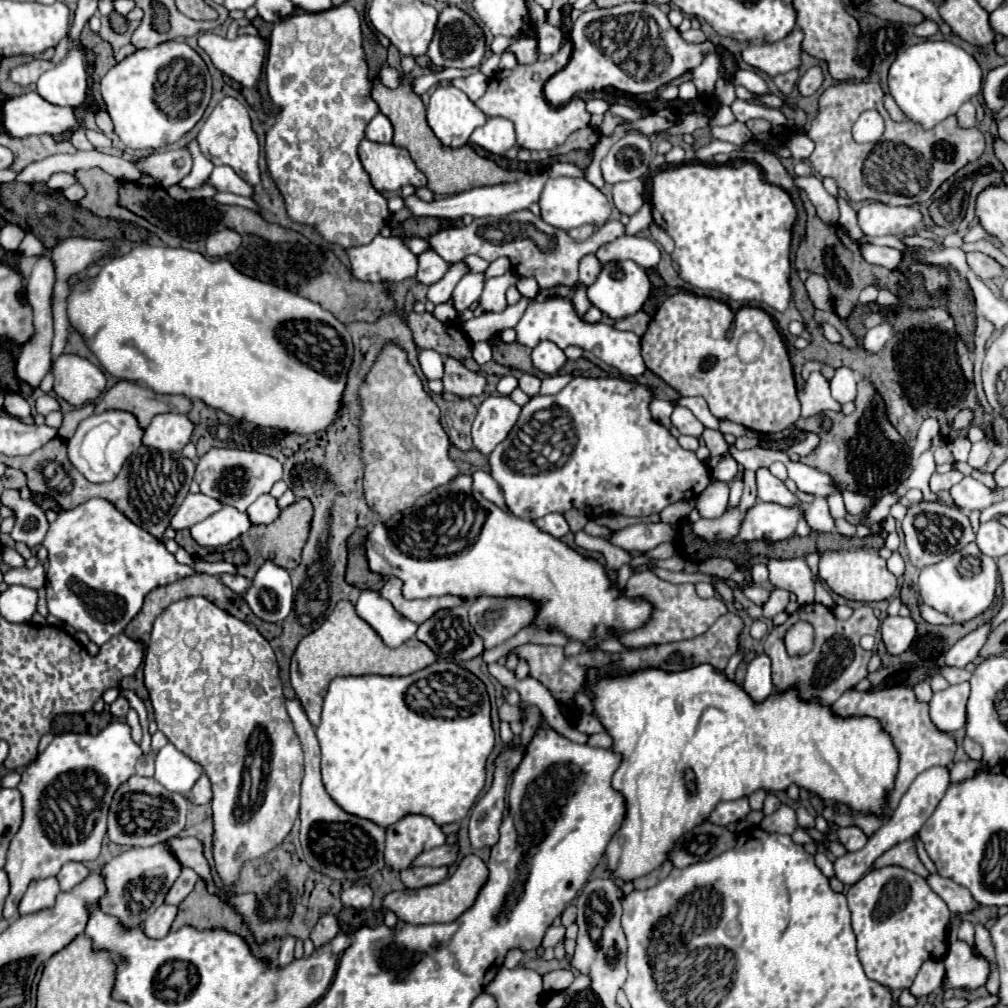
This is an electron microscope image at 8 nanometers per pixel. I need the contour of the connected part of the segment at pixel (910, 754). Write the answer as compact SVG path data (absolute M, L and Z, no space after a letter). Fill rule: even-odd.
M905 685L884 688L884 690L868 690L868 692L858 692L858 690L848 690L836 700L836 704L830 706L830 710L840 716L840 718L850 718L850 716L872 716L880 720L882 728L892 736L892 742L896 744L898 752L898 774L894 780L892 792L886 796L886 806L888 810L894 810L896 804L900 802L902 794L910 788L914 778L932 768L932 766L948 766L954 758L956 752L956 742L950 734L940 732L930 716L928 716L928 704L922 704L914 698L912 688Z

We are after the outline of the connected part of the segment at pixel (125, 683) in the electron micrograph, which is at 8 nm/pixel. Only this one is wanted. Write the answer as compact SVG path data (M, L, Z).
M138 668L138 672L134 676L128 676L128 678L122 680L122 688L136 692L142 700L148 700L148 690L146 690L146 686L144 686L142 680L144 680L142 678L142 668Z

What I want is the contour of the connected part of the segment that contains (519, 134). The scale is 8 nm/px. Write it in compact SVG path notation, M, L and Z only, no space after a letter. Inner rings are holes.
M564 42L562 48L548 60L540 60L534 66L514 66L512 70L500 70L492 76L486 94L476 102L476 106L486 116L502 116L514 122L516 126L516 140L518 146L528 150L554 150L558 148L574 130L590 126L590 114L586 110L584 100L572 100L562 108L552 108L544 98L544 82L560 72L572 54L572 44ZM538 72L540 80L532 80L532 74Z

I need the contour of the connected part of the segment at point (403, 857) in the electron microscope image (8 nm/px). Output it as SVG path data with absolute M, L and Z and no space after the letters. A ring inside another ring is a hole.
M408 814L386 828L384 860L396 870L406 870L420 852L442 844L446 844L446 834L432 818Z

